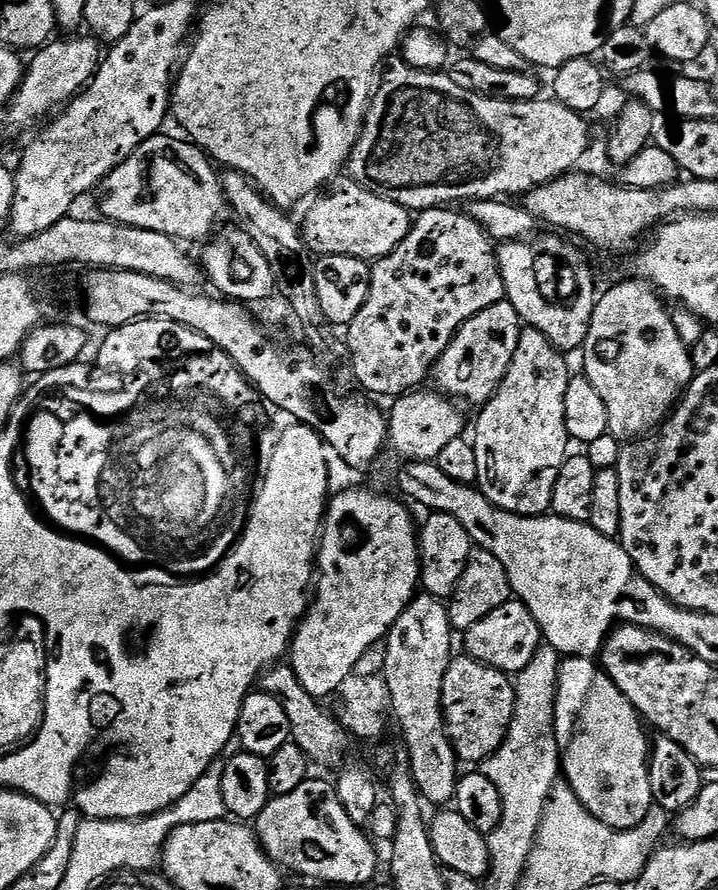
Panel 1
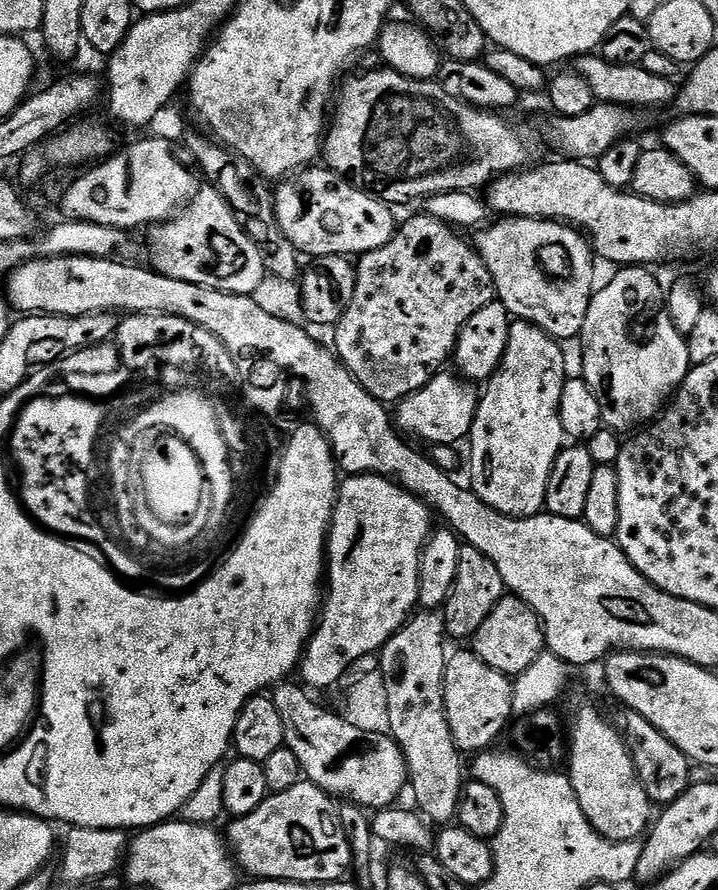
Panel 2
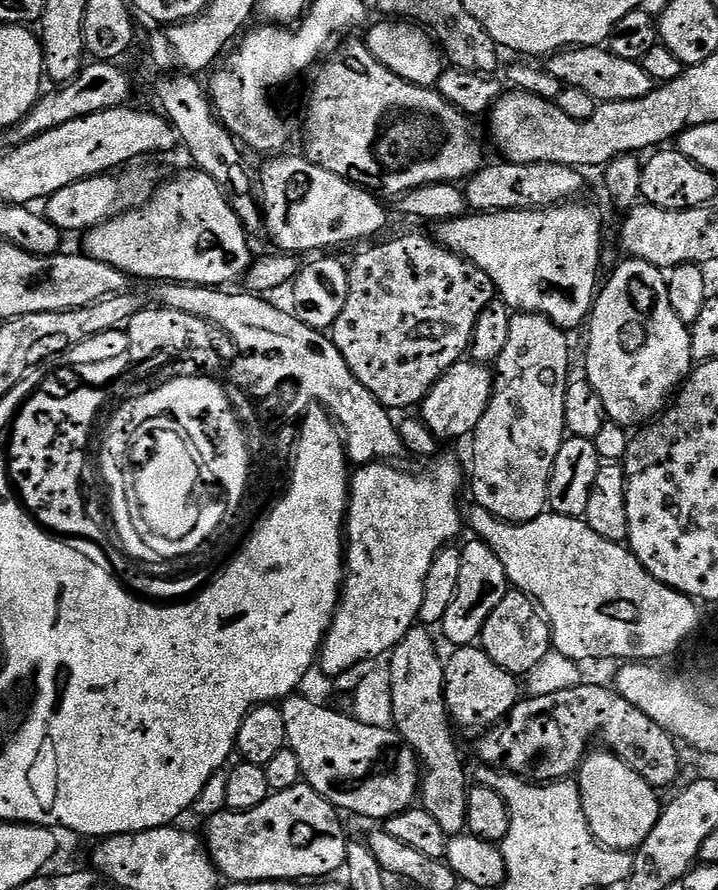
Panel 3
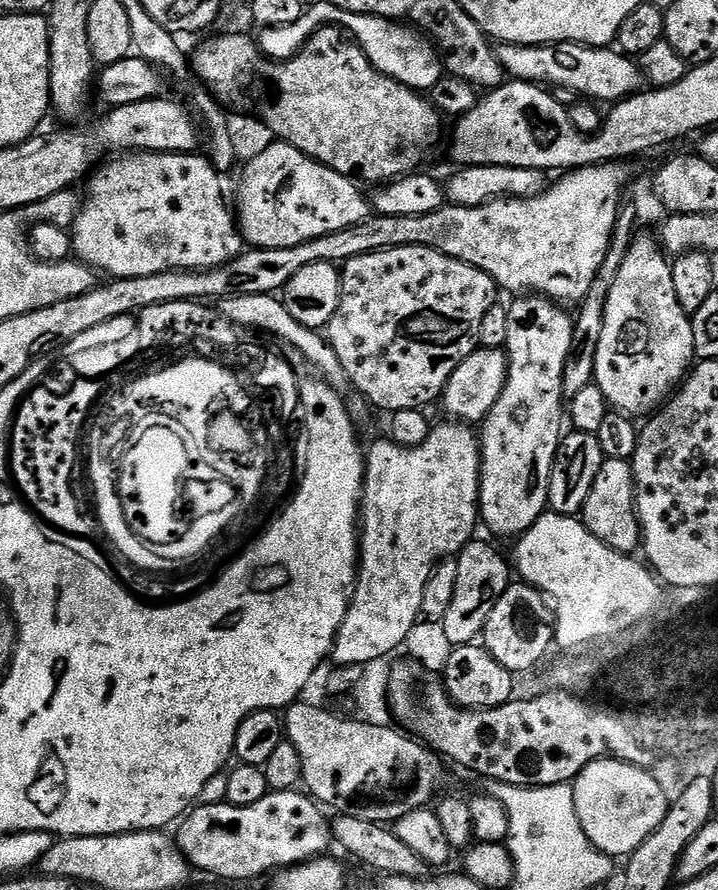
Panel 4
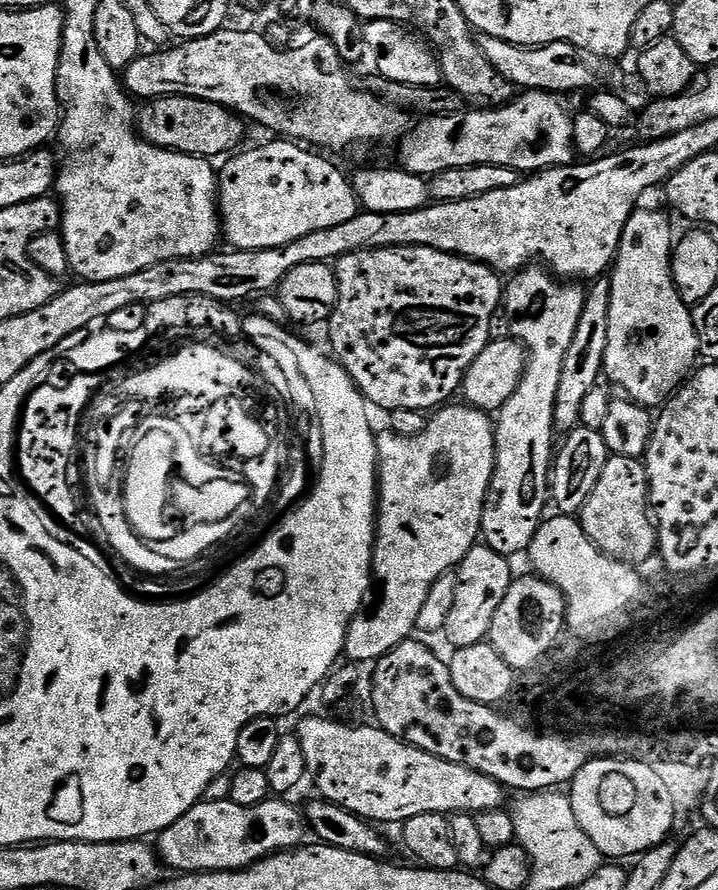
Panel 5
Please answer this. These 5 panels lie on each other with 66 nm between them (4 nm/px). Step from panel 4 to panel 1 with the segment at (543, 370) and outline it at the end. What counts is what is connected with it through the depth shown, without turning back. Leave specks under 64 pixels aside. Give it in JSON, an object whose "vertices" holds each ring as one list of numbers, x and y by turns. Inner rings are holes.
{"vertices":[[521,327,518,350,510,358,510,370,498,390,479,409,476,416,474,454,478,454,476,484,494,506,519,516,543,516,552,507,554,482,558,470,570,455,570,437,566,430,566,386,570,379,565,353,554,347,537,328]]}

